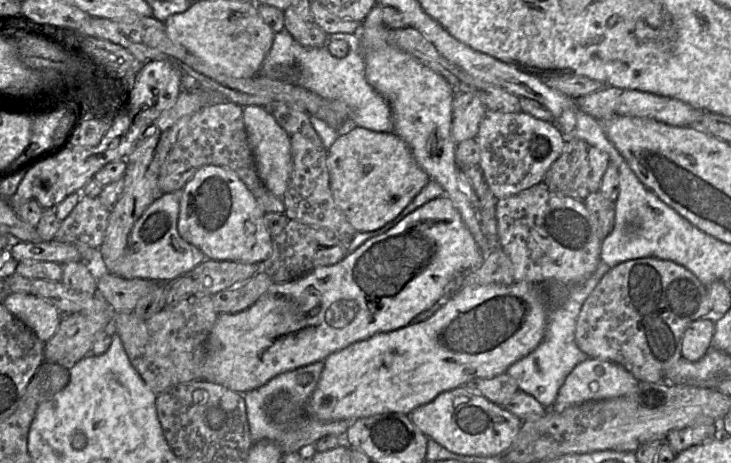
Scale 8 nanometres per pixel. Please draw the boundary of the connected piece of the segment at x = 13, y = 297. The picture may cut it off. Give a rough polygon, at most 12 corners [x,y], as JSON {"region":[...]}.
{"region":[[27,293],[8,294],[3,305],[44,343],[63,315]]}

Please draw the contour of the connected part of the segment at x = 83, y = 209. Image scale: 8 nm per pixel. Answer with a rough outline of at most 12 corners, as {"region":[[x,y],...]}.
{"region":[[82,196],[54,239],[99,248],[110,210]]}

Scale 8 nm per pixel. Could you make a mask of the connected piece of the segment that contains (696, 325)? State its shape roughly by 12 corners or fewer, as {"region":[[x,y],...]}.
{"region":[[705,317],[686,328],[682,357],[694,362],[712,347],[715,323]]}

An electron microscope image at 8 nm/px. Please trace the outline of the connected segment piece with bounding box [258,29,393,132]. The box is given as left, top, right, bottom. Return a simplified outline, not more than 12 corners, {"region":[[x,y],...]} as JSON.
{"region":[[275,33],[261,74],[349,108],[350,126],[393,131],[389,103],[368,83],[359,34],[335,33],[343,58]]}

